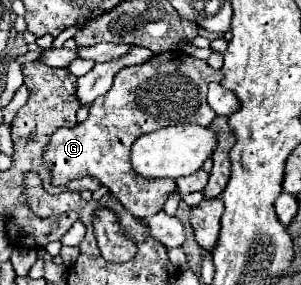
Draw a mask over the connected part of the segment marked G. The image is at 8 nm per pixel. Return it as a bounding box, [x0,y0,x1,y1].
[42,50,220,218]

